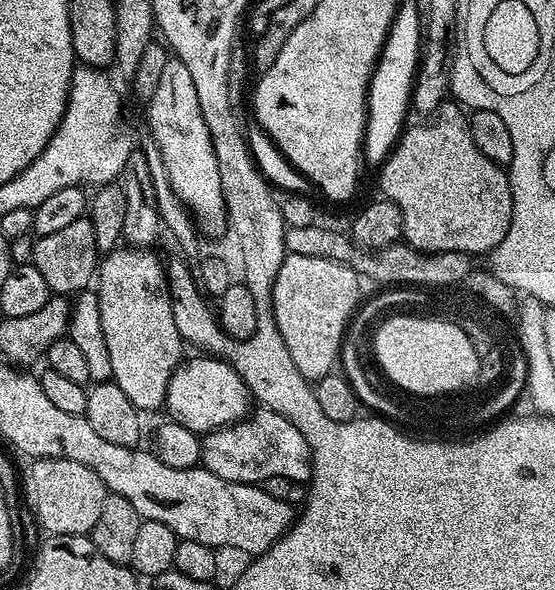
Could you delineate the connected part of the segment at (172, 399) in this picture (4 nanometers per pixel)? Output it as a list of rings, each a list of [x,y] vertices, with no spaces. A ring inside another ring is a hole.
[[[193,357],[197,358],[190,362],[189,359],[182,361],[167,384],[164,409],[169,410],[168,417],[198,436],[204,436],[224,426],[232,426],[234,422],[246,417],[251,410],[251,395],[239,372],[235,372],[235,368],[222,358]]]

